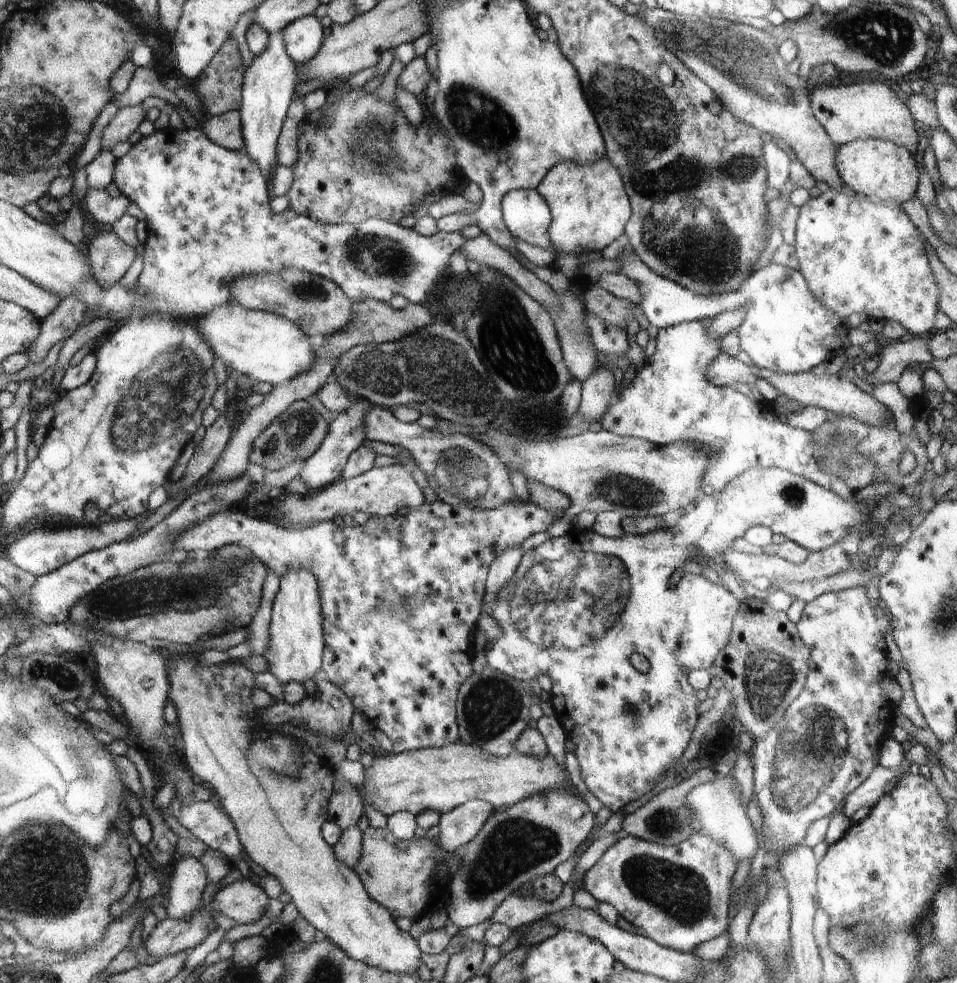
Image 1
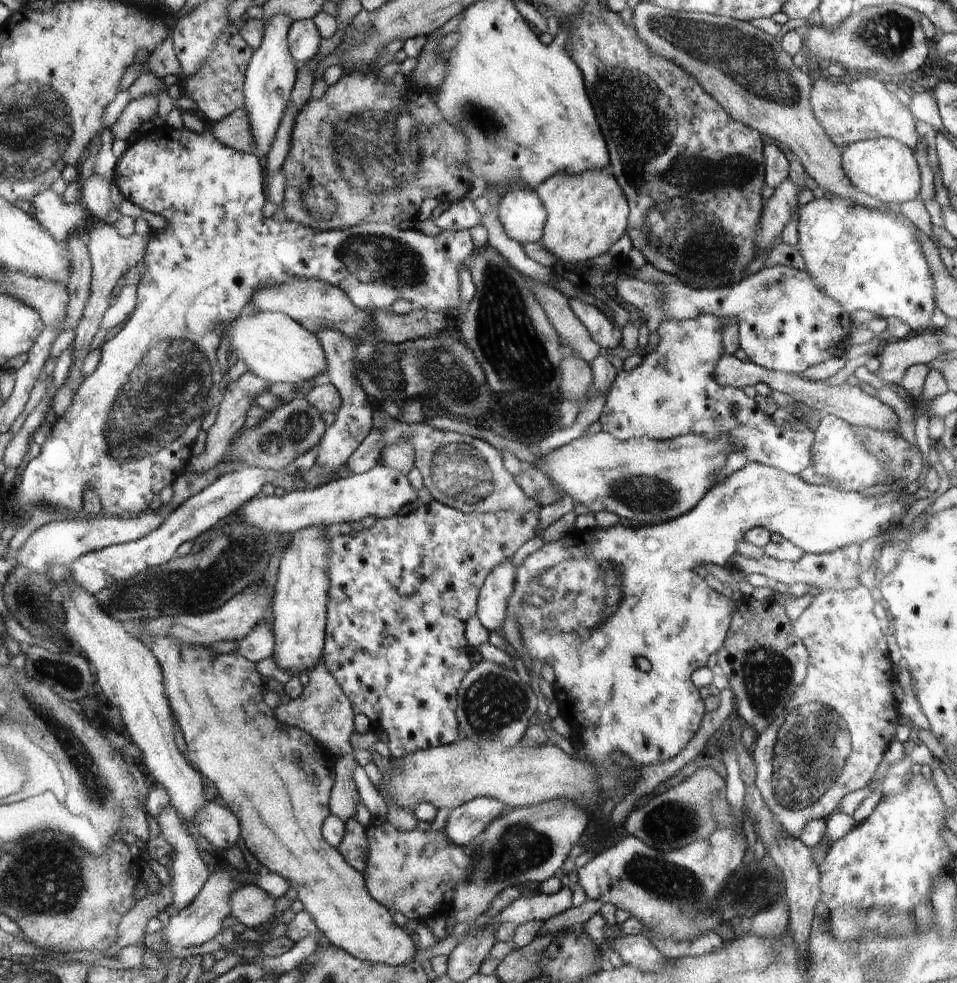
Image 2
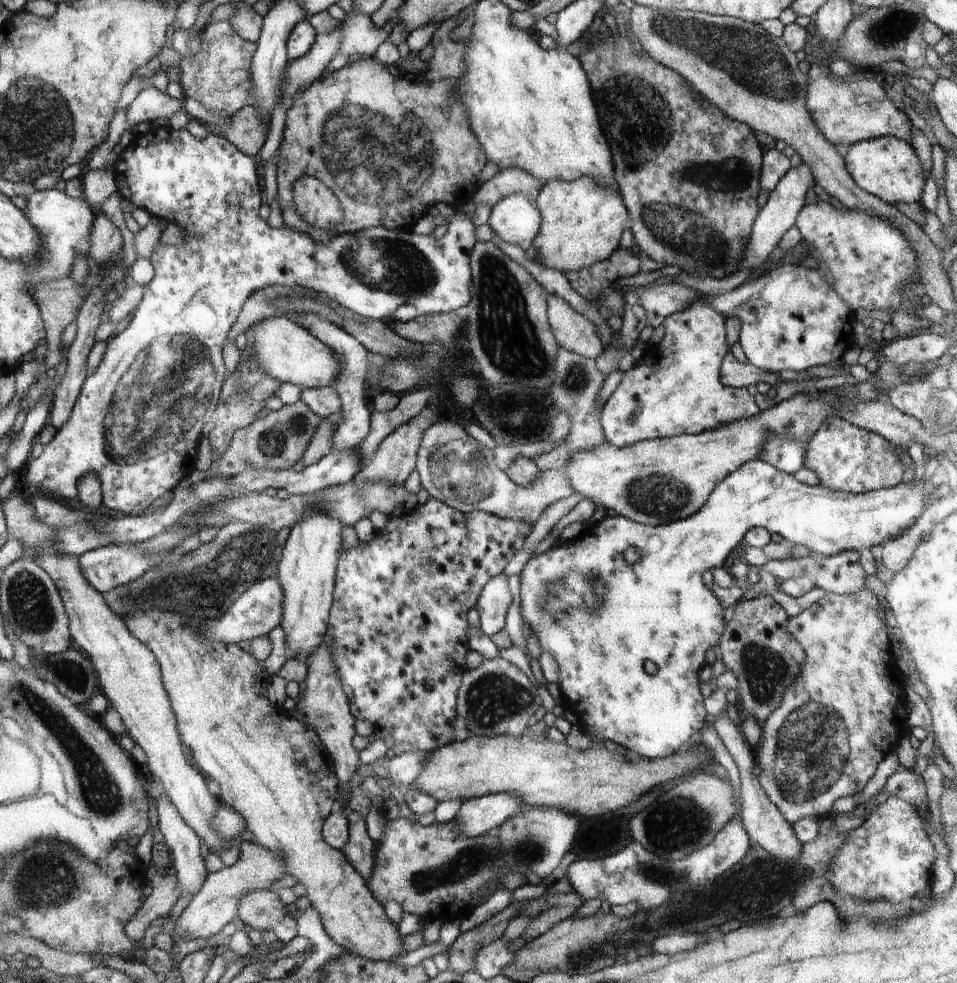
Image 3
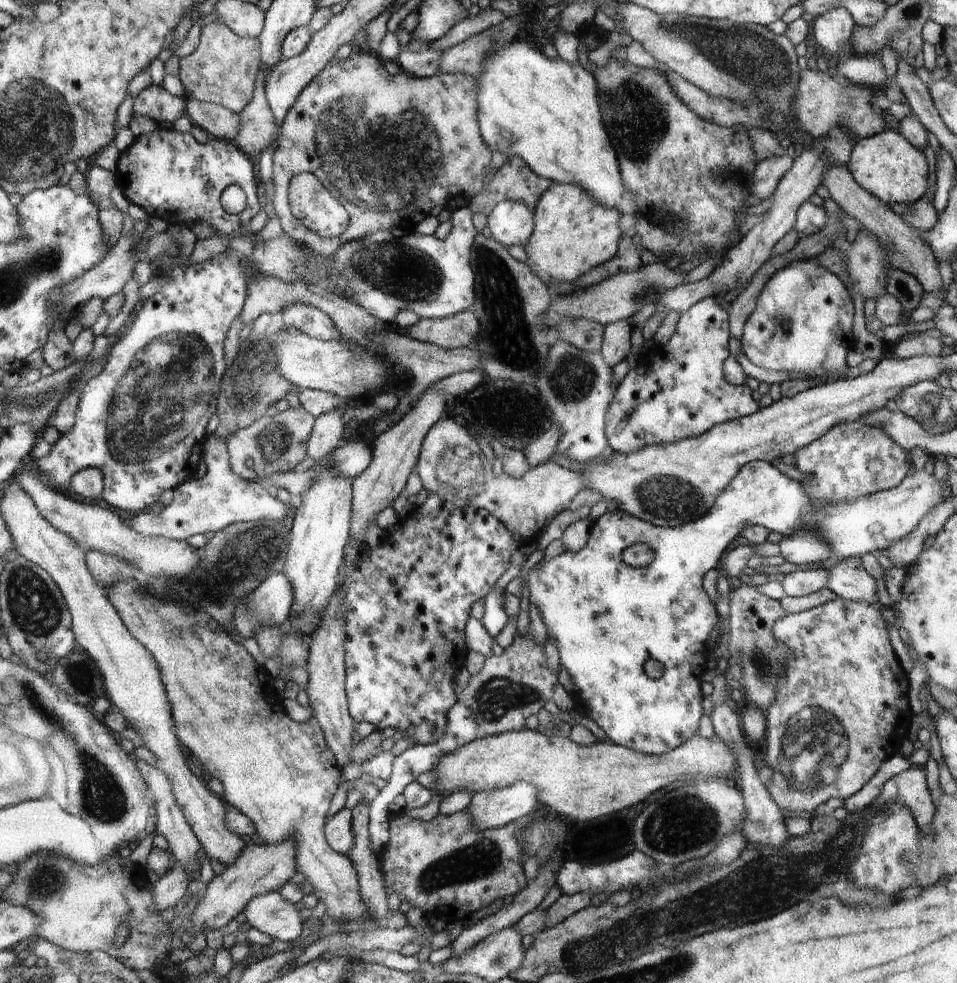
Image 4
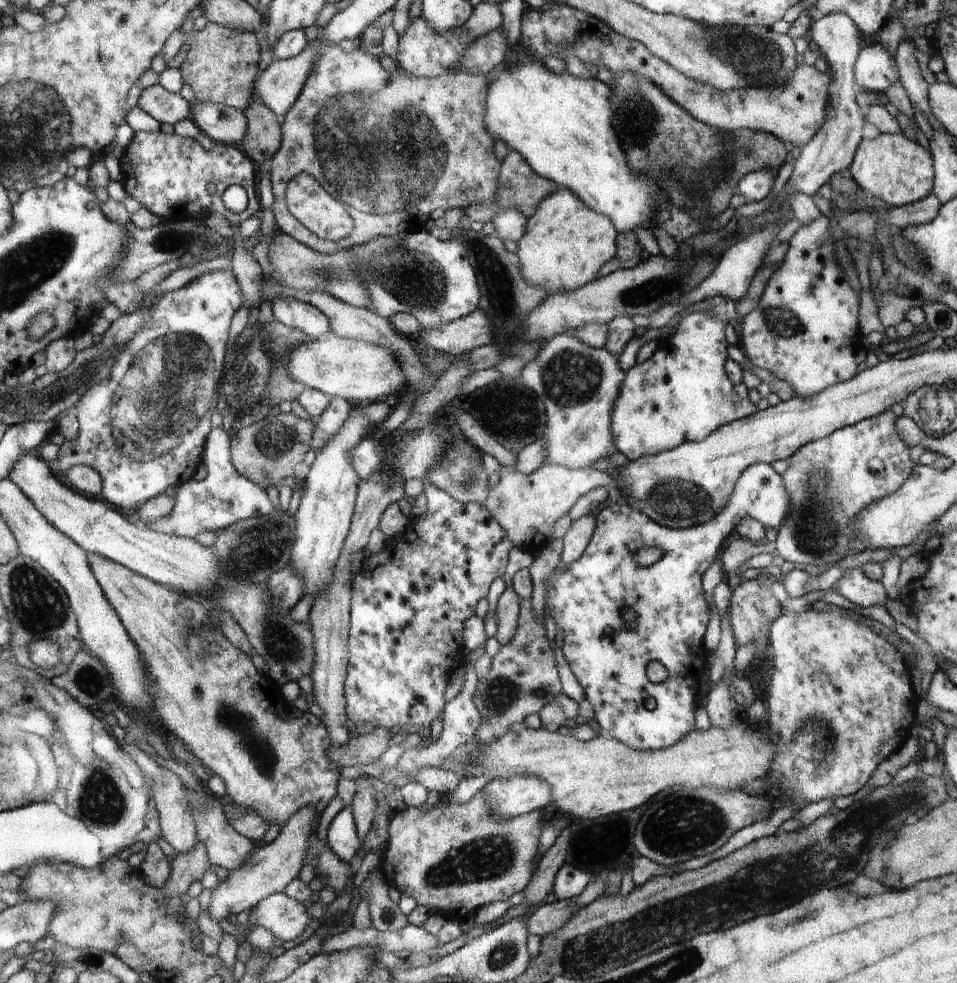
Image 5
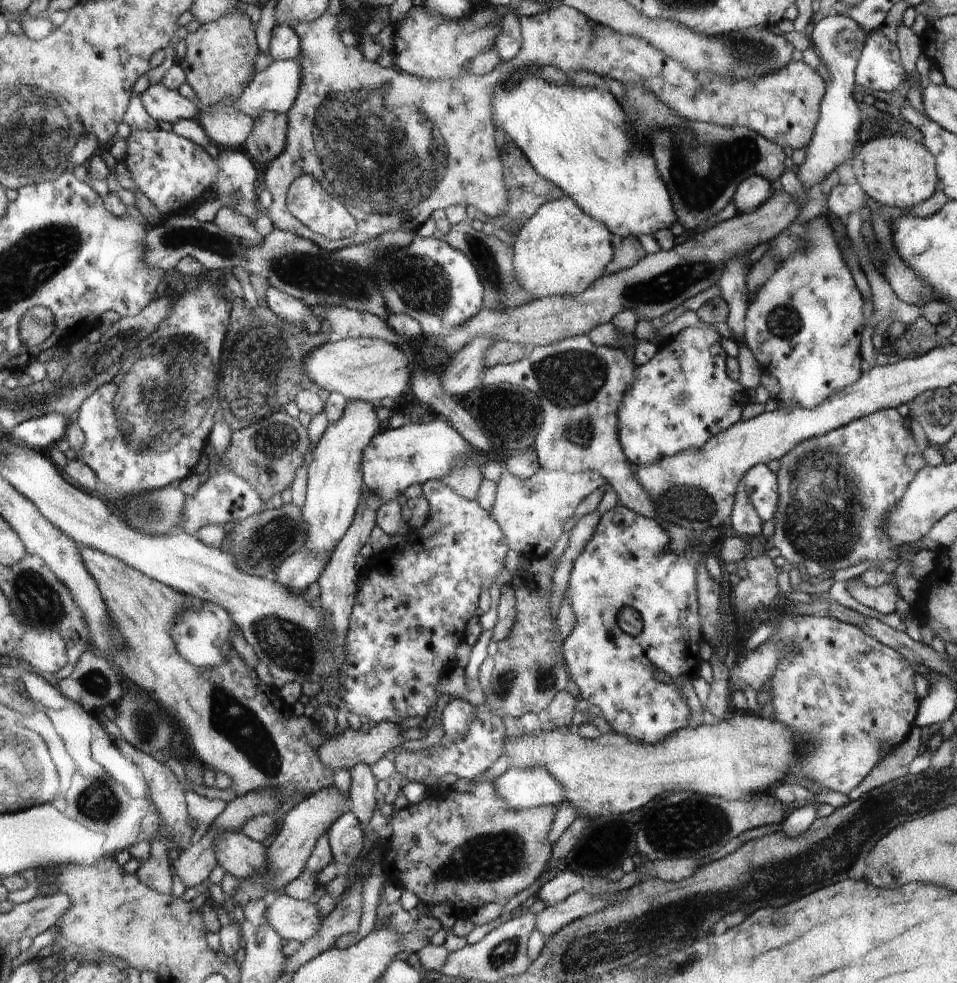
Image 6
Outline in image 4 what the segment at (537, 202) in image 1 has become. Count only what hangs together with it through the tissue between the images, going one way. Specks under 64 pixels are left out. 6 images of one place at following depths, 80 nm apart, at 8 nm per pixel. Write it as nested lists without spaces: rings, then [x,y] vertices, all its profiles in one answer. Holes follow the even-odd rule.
[[[516,200],[496,204],[487,220],[494,240],[506,248],[526,246],[535,232],[535,213]]]

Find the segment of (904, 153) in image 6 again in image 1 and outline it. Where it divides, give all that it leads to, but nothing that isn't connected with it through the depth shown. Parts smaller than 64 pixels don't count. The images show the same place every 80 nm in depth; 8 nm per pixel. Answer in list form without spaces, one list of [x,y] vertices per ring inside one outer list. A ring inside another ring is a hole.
[[[882,139],[852,140],[840,146],[836,165],[844,184],[854,193],[900,205],[917,194],[918,168],[908,150],[894,142]]]

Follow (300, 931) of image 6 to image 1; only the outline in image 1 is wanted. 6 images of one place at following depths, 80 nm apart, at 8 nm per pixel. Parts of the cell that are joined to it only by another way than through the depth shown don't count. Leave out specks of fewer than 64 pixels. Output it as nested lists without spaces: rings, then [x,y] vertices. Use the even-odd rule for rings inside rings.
[[[244,879],[221,888],[213,897],[217,912],[234,920],[238,925],[259,921],[269,904],[262,887],[254,886],[252,882],[244,882]]]

